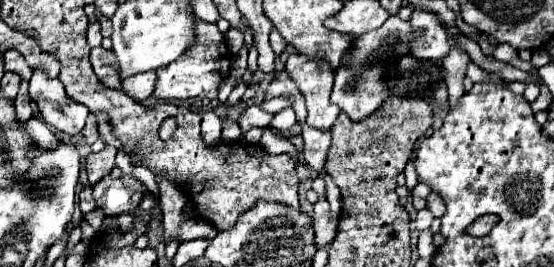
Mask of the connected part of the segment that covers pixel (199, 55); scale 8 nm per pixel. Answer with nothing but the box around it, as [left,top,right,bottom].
[154,18,232,100]

